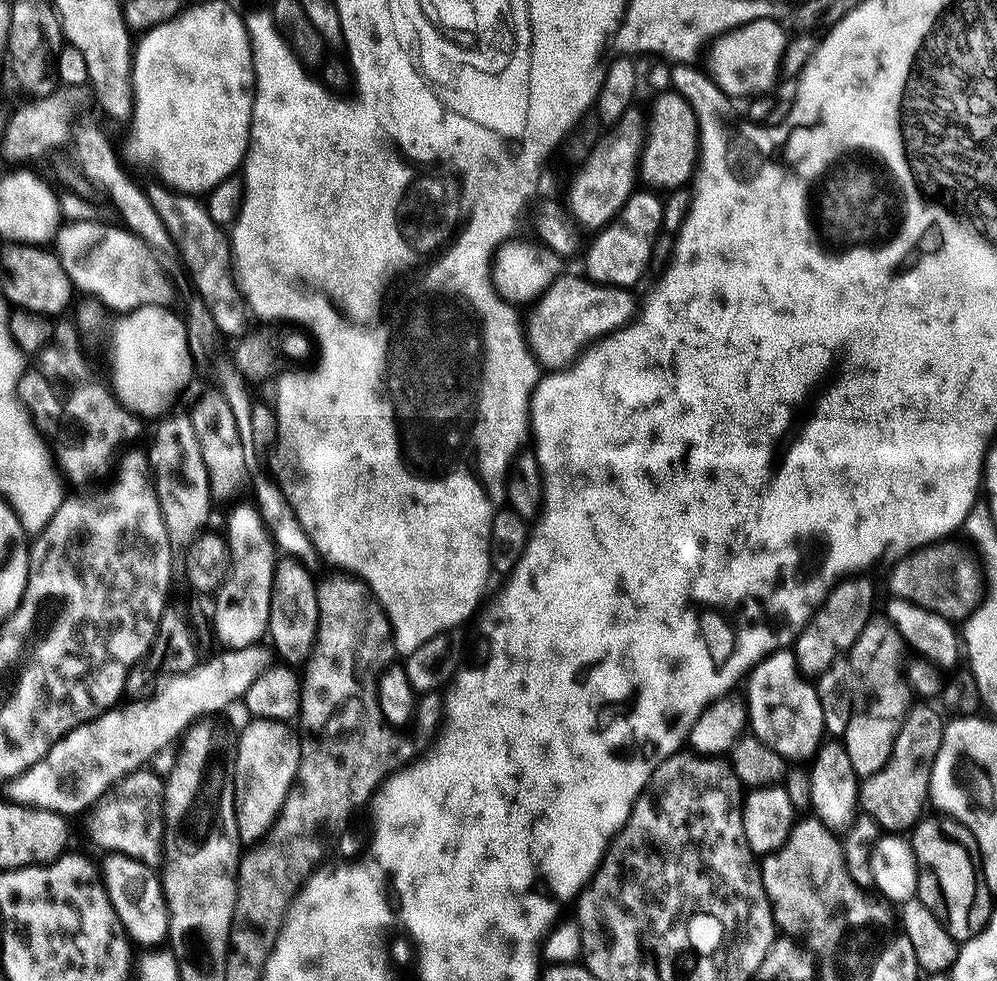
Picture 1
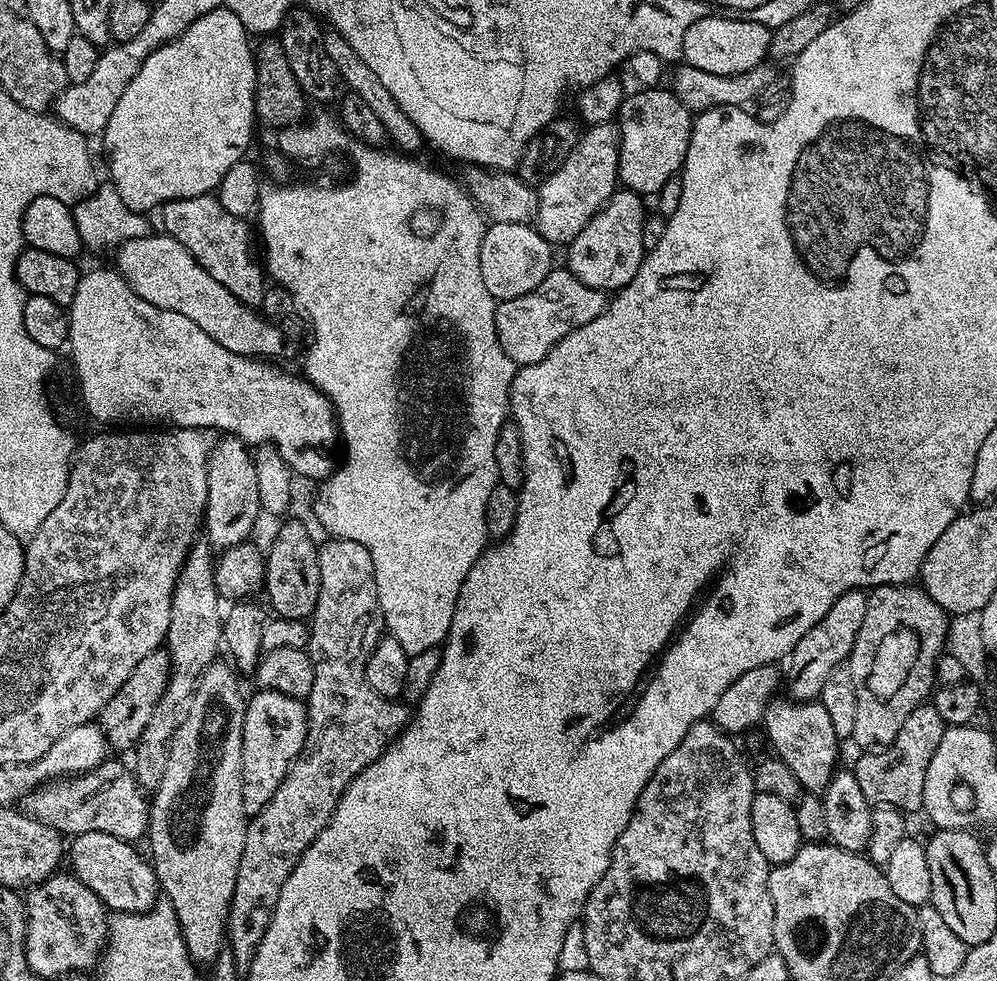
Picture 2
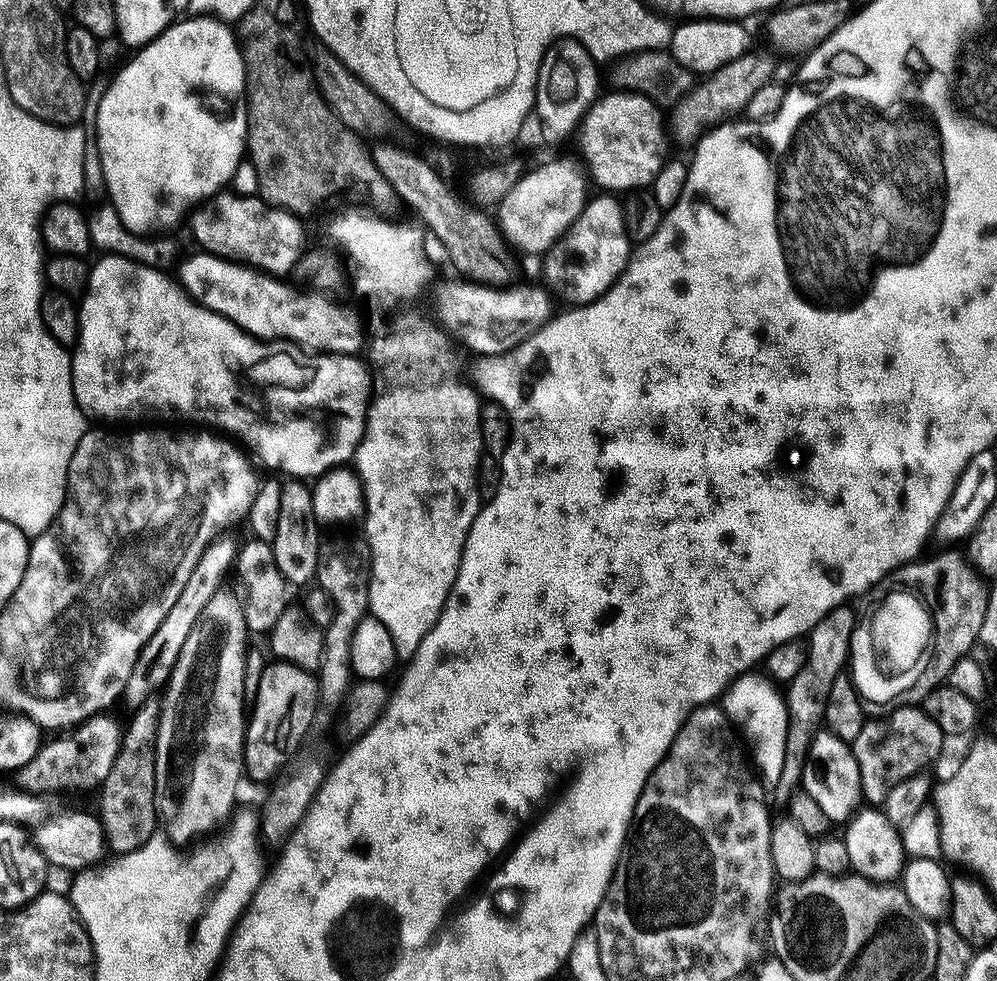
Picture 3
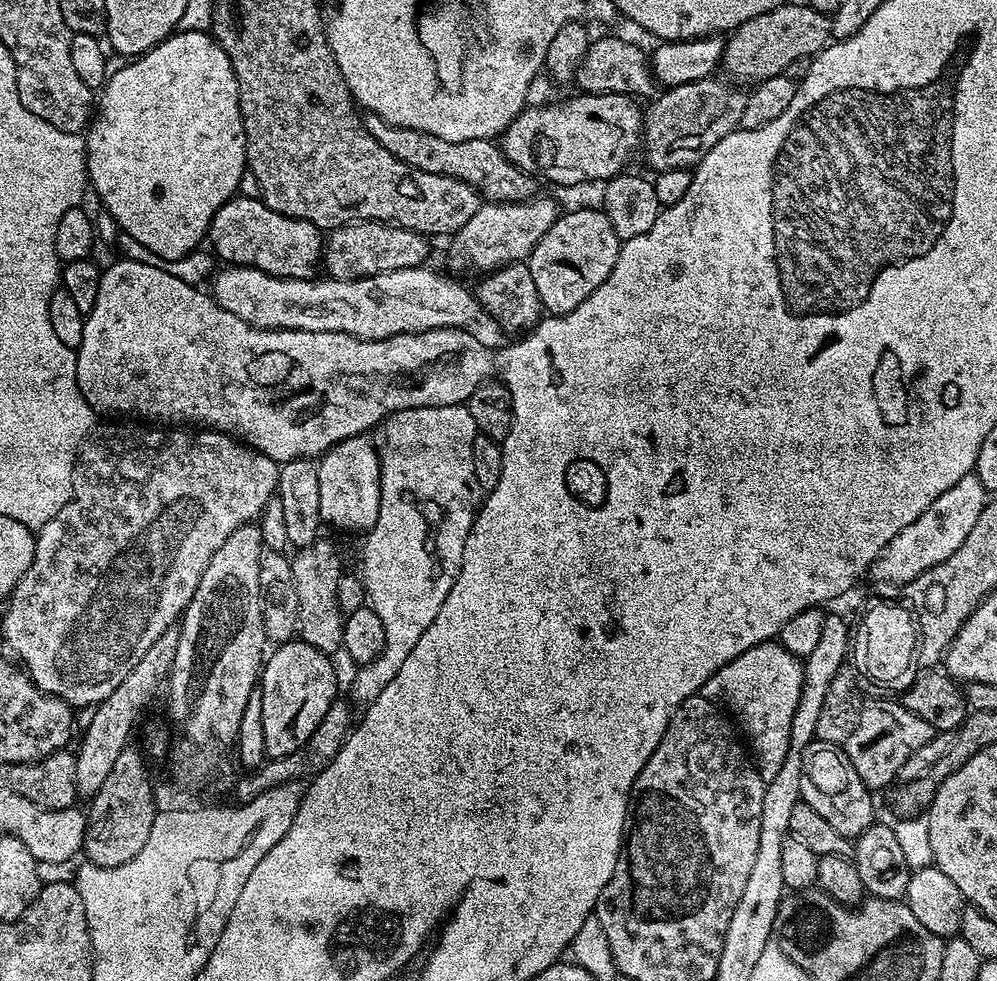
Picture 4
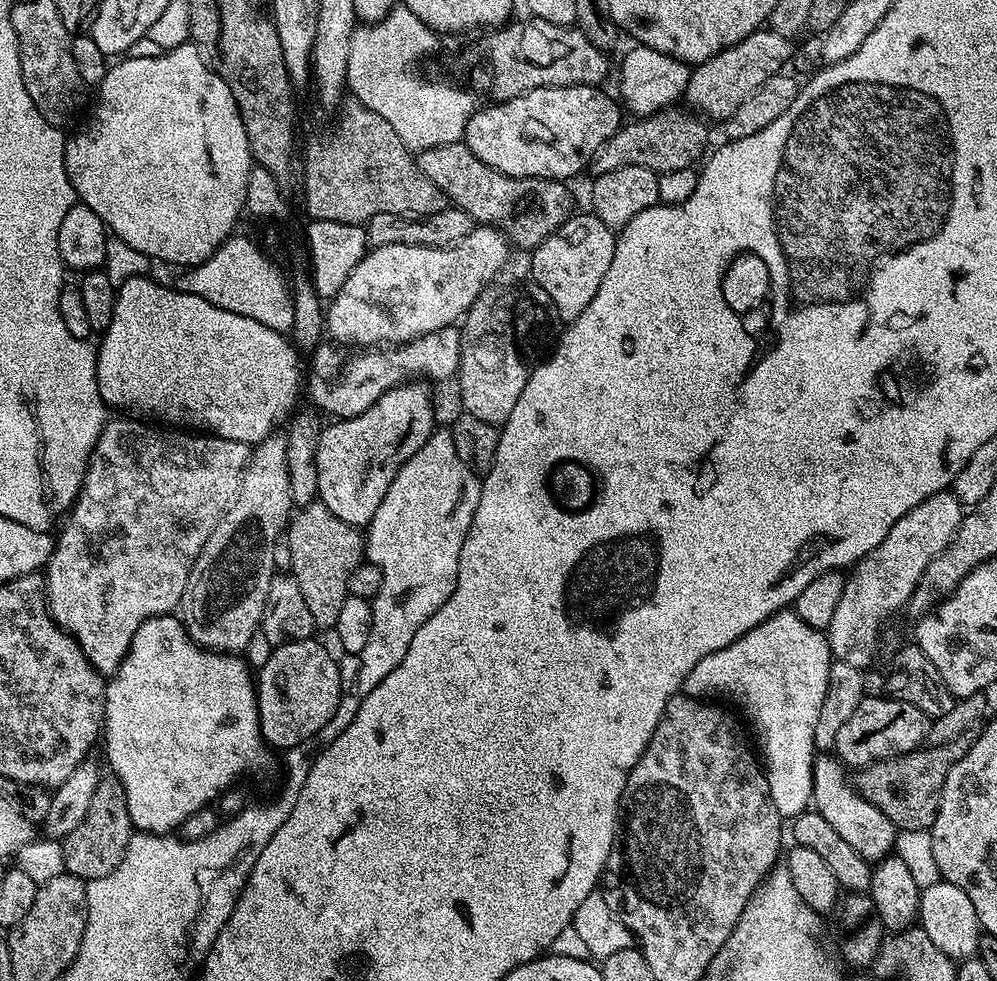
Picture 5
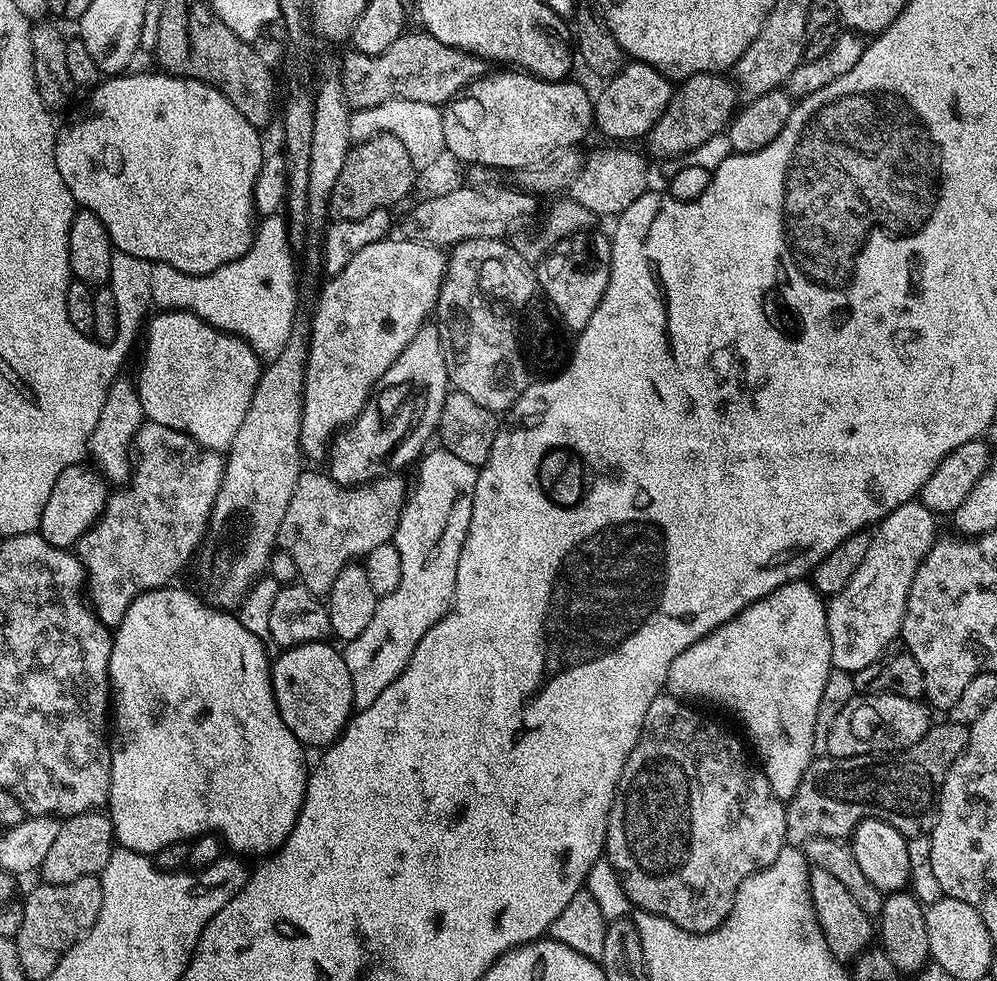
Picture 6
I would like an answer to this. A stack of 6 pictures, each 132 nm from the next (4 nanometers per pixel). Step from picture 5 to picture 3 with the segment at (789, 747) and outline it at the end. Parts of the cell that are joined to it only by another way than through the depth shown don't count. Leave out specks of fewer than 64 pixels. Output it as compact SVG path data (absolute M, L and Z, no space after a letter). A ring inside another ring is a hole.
M753 670L732 681L722 697L722 707L728 715L728 722L745 741L749 740L746 748L751 763L759 775L760 783L768 790L775 789L778 778L782 778L782 762L786 762L788 701L785 693L776 688L779 688L777 681Z

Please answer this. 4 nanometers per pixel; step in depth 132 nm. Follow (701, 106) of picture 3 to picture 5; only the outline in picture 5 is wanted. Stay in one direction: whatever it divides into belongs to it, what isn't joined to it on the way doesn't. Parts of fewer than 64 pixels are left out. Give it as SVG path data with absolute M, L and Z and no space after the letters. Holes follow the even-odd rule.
M673 106L631 122L633 124L625 123L614 135L606 138L602 146L598 146L590 165L593 177L610 174L610 170L622 170L622 166L646 166L646 170L654 170L658 174L682 170L693 167L697 163L695 160L699 161L705 155L709 125L691 110Z

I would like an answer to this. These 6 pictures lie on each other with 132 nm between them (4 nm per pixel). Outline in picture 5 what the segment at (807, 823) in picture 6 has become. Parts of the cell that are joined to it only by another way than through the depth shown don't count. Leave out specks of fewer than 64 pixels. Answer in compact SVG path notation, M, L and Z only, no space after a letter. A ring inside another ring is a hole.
M980 728L966 730L966 734L958 734L950 742L942 742L942 746L921 746L914 752L907 752L889 760L879 760L870 766L859 769L854 776L854 787L866 802L878 806L894 827L906 831L931 829L934 818L938 814L938 806L942 798L942 786L946 782L946 774L966 750L978 738Z

